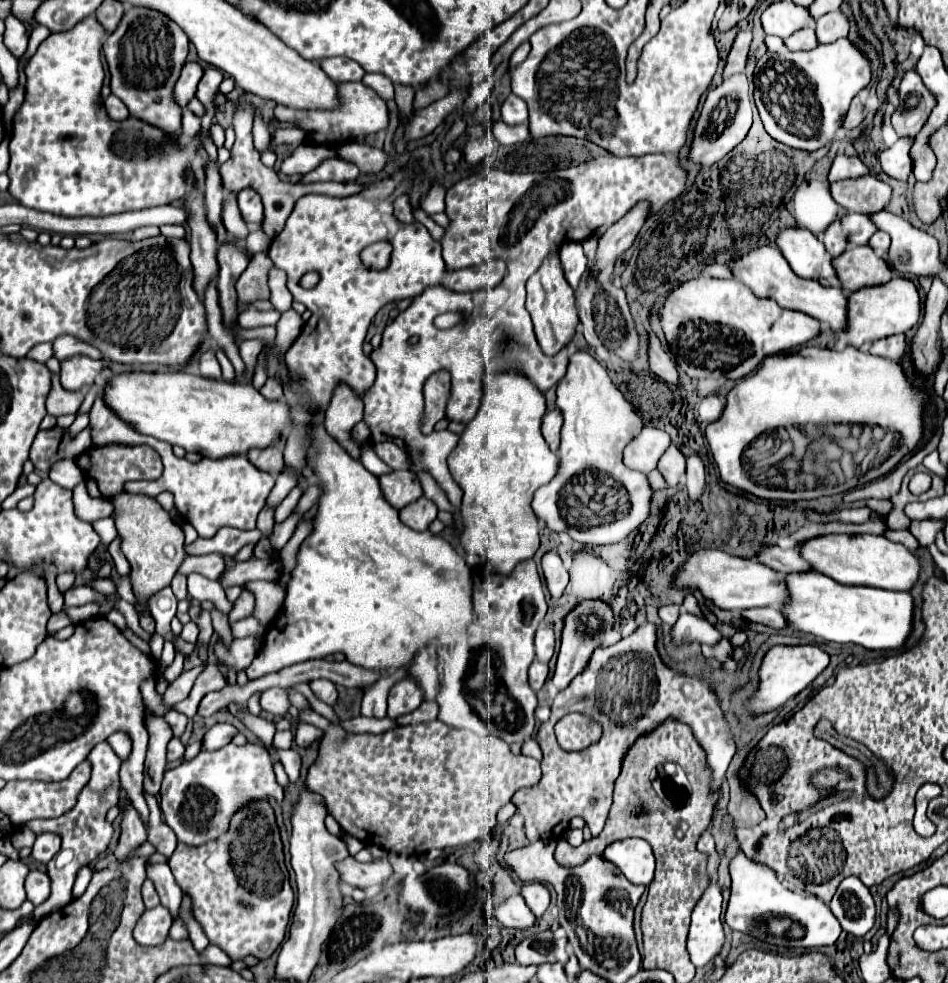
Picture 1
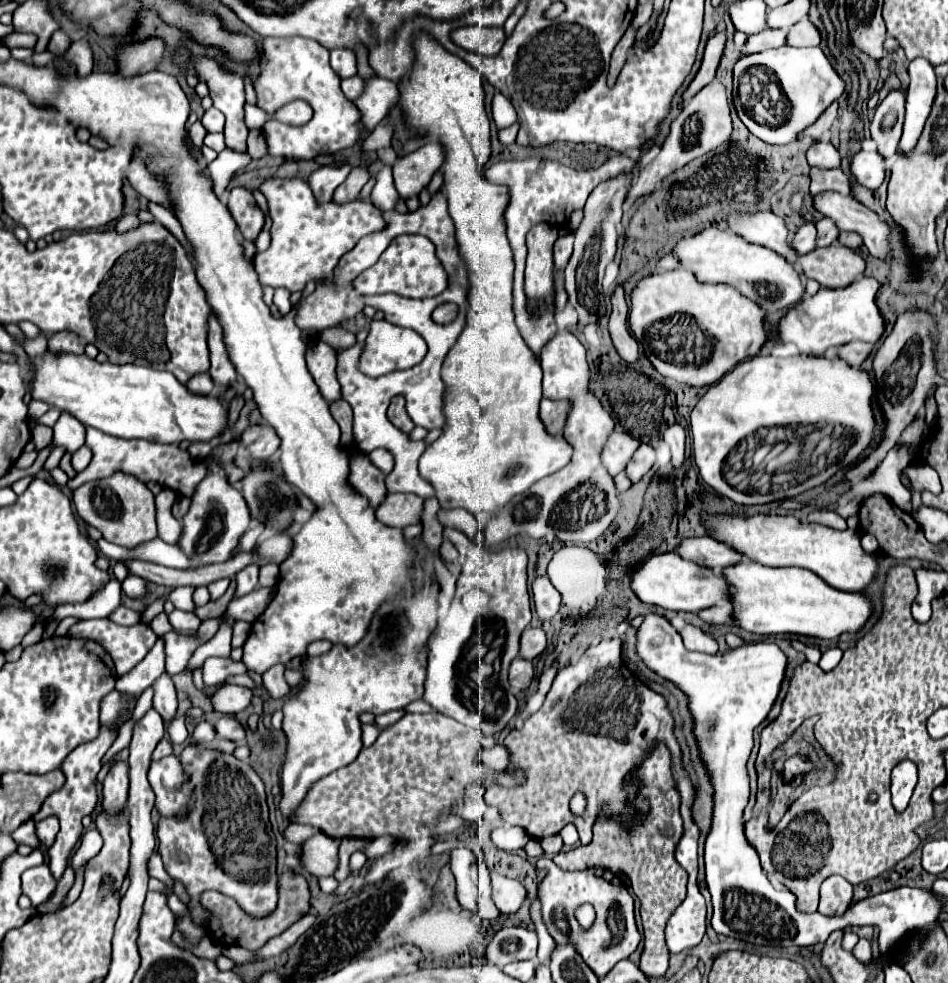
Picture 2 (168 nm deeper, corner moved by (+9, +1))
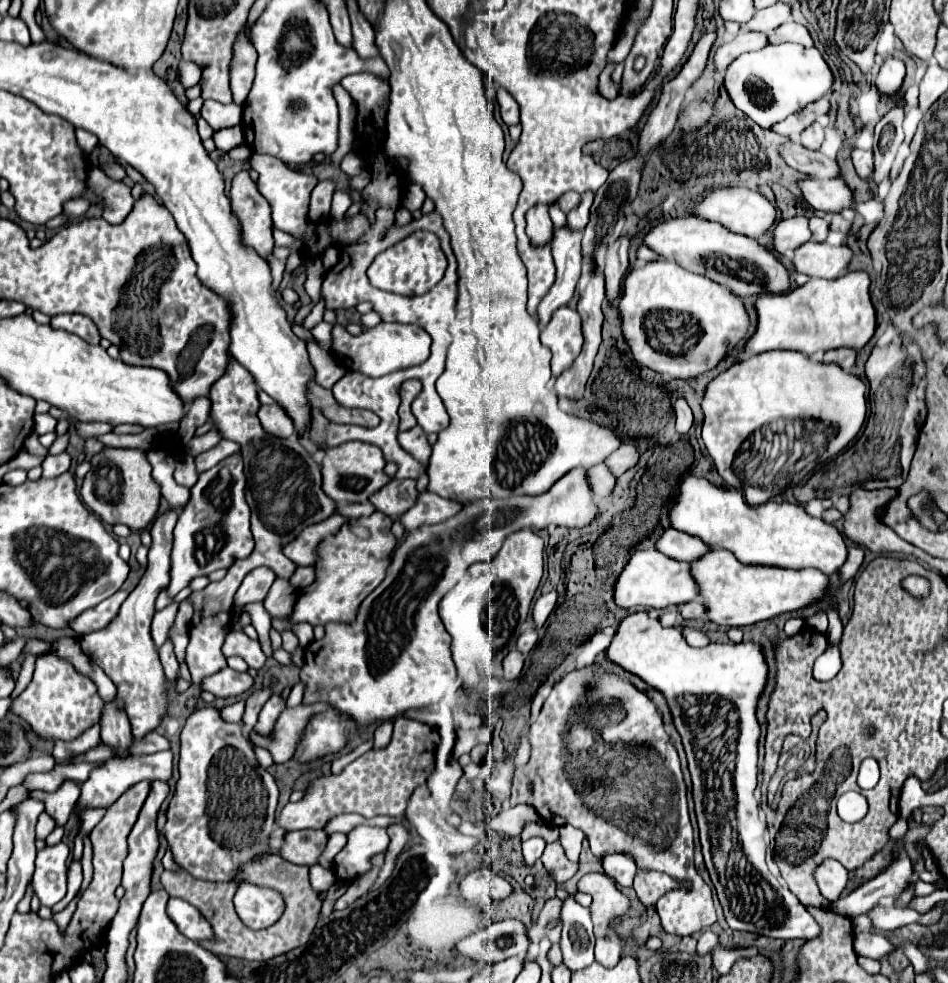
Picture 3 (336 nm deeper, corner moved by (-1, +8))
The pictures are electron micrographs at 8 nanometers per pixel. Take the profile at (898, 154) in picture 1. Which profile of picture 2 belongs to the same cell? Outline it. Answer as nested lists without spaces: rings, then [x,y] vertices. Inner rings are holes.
[[[859,151],[851,159],[851,175],[855,181],[867,189],[877,189],[885,179],[883,157],[877,151]]]

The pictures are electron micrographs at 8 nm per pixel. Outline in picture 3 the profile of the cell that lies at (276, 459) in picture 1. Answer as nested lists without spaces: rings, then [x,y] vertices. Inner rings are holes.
[[[277,404],[261,406],[257,416],[259,416],[259,422],[265,428],[265,432],[275,438],[289,438],[295,432],[293,422],[287,418],[285,412],[281,412],[281,408]]]

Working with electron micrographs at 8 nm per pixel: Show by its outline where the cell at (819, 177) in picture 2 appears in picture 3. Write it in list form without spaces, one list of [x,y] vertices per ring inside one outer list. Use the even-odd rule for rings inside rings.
[[[789,142],[789,144],[781,146],[781,156],[785,158],[785,162],[791,168],[795,168],[807,176],[813,176],[813,178],[825,180],[825,178],[841,176],[841,168],[839,168],[837,160],[827,158],[825,154],[815,152],[815,150],[807,150],[799,142]]]

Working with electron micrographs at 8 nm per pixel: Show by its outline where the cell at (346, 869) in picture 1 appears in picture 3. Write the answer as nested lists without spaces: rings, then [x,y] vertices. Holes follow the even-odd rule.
[[[325,830],[287,832],[285,846],[281,848],[281,856],[293,864],[305,864],[305,866],[319,864],[319,858],[325,852],[327,840],[329,840],[329,834]]]

